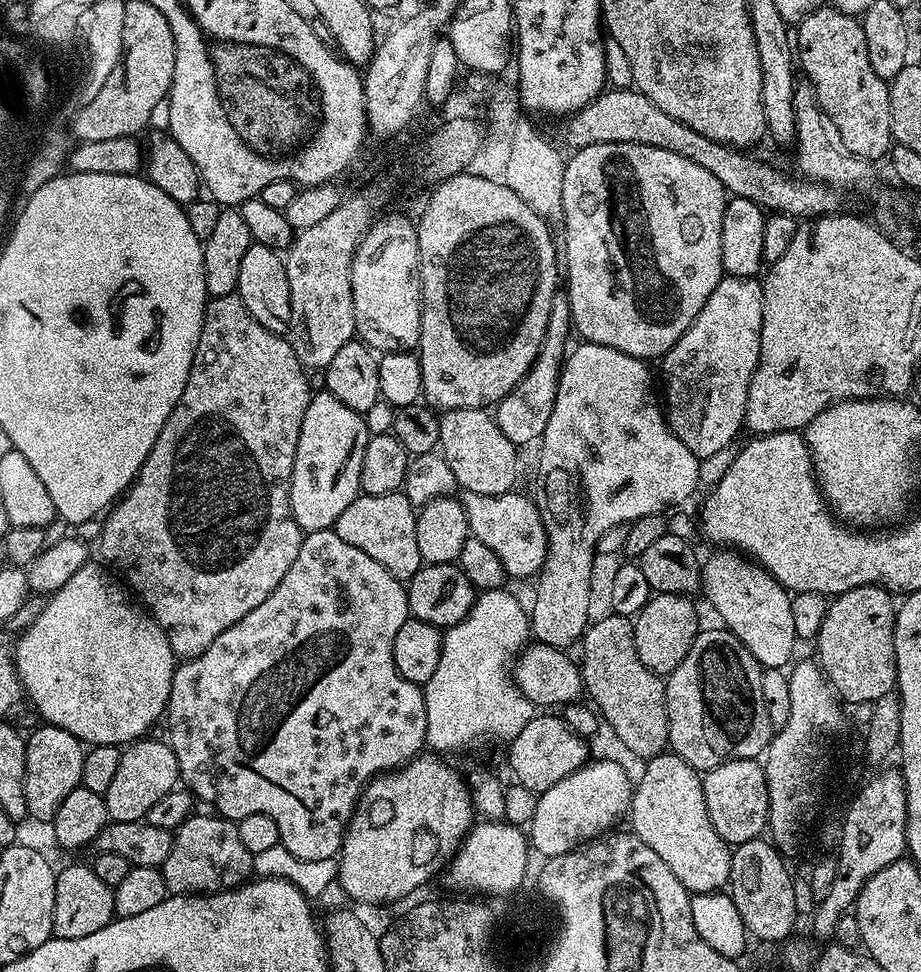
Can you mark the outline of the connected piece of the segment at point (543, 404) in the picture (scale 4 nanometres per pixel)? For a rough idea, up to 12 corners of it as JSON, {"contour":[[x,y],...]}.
{"contour":[[553,300],[536,361],[495,405],[512,444],[535,444],[570,348],[570,302]]}

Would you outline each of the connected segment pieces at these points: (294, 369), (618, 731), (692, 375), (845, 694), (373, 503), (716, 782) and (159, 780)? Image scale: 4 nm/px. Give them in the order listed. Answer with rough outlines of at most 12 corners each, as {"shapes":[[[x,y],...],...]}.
{"shapes":[[[211,297],[101,554],[181,661],[298,558],[291,339]],[[634,623],[584,629],[587,699],[628,752],[669,747],[666,684],[636,653]],[[725,275],[662,357],[668,426],[697,458],[744,428],[759,279]],[[893,593],[829,603],[814,652],[841,701],[896,688]],[[403,491],[356,497],[342,542],[407,582],[422,567],[417,509]],[[759,759],[703,773],[706,810],[725,844],[768,826]],[[172,745],[125,747],[104,792],[112,822],[144,820],[177,787]]]}

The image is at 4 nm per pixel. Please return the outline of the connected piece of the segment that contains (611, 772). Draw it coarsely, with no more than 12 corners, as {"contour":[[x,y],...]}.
{"contour":[[595,760],[537,795],[541,857],[605,835],[631,809],[633,777]]}

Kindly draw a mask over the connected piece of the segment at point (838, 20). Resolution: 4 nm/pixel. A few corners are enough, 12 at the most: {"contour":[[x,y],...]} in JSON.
{"contour":[[831,6],[794,56],[851,156],[887,157],[889,81],[863,23]]}

